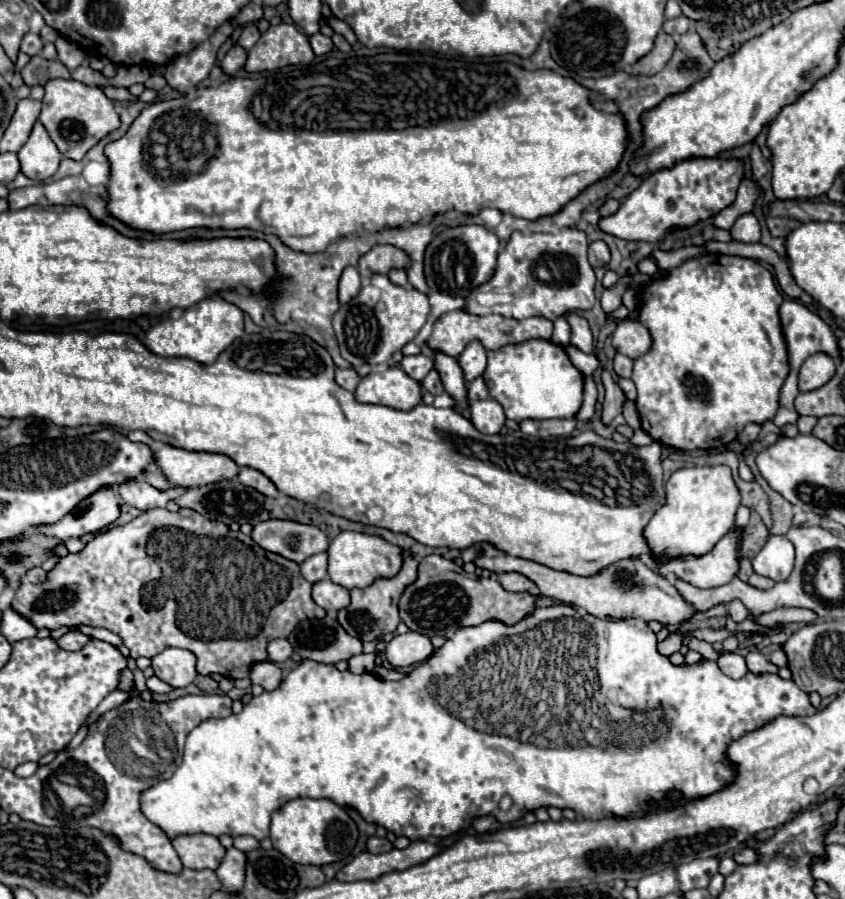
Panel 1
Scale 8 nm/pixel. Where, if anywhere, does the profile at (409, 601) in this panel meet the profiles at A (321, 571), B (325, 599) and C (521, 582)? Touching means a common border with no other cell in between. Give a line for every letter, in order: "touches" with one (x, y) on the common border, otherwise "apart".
A: apart
B: apart
C: touches (509, 590)

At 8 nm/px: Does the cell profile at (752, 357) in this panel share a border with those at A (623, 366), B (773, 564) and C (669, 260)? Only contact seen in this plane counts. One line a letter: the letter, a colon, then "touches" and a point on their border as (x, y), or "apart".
A: touches (632, 368)
B: apart
C: touches (688, 259)

